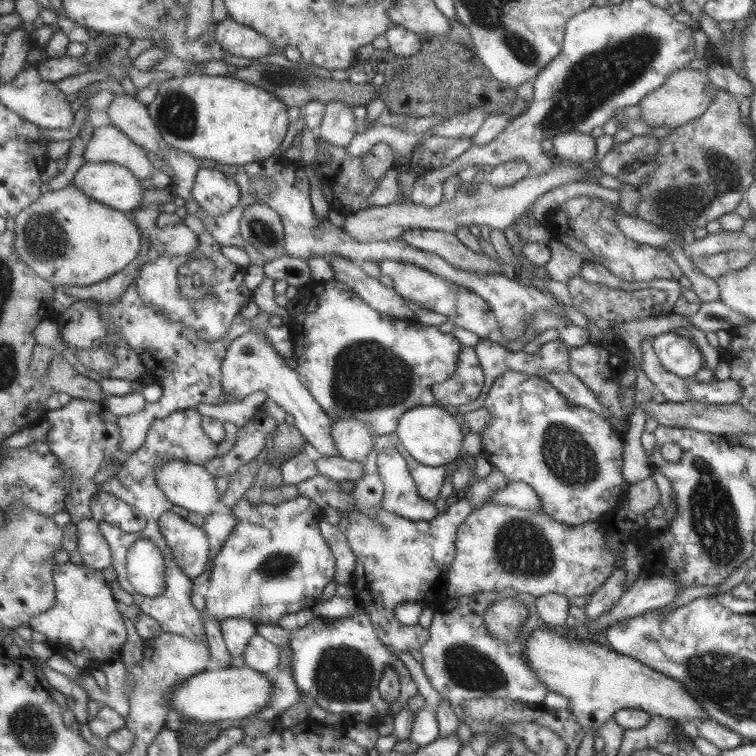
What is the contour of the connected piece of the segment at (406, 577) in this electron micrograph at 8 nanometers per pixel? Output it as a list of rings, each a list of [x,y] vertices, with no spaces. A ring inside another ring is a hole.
[[[398,434],[378,435],[374,449],[362,461],[364,473],[356,479],[354,489],[349,492],[354,496],[354,509],[346,512],[338,524],[340,532],[346,534],[346,540],[355,554],[355,568],[351,586],[353,594],[362,609],[374,624],[380,642],[388,653],[398,657],[400,653],[421,650],[429,640],[429,629],[420,624],[404,626],[395,615],[396,606],[402,602],[420,602],[425,605],[438,602],[448,586],[449,570],[456,556],[456,534],[460,524],[475,509],[475,505],[462,498],[453,503],[447,512],[439,513],[429,521],[417,521],[384,511],[385,488],[379,474],[378,455],[386,449],[396,449],[406,459],[408,470],[416,483],[420,497],[436,501],[440,497],[442,485],[448,479],[446,465],[426,466],[420,464],[404,448]],[[446,516],[446,520],[444,520]]]

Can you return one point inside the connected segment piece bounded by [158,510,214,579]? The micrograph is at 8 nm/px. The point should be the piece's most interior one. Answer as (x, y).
(190, 545)

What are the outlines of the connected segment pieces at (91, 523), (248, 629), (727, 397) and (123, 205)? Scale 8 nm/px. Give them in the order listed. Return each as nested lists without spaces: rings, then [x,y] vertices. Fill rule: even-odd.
[[[82,519],[82,521],[78,522],[76,525],[78,531],[77,550],[83,558],[83,564],[99,571],[108,568],[112,562],[112,553],[104,535],[102,535],[99,529],[99,522],[94,519]]]
[[[228,618],[219,624],[233,663],[241,664],[248,642],[257,634],[257,626],[244,618]]]
[[[731,377],[725,380],[714,379],[707,383],[689,378],[688,394],[692,401],[726,404],[740,401],[742,390],[740,384]]]
[[[87,162],[70,186],[82,190],[88,197],[127,213],[140,206],[143,189],[139,179],[126,166],[110,162]]]

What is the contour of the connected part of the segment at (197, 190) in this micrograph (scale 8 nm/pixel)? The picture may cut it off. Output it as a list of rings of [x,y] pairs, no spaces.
[[[218,169],[198,170],[192,197],[214,218],[227,214],[239,202],[239,187],[234,178]]]

